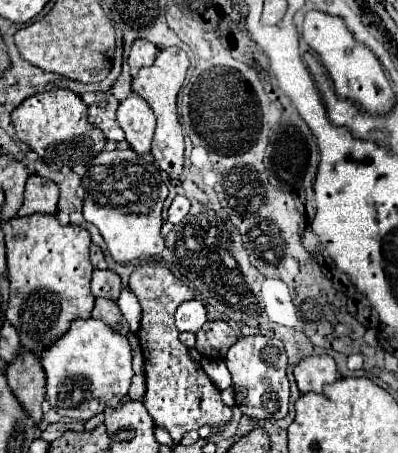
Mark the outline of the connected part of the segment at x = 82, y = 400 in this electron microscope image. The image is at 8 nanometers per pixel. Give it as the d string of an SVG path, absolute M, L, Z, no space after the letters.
M73 320L71 330L43 354L41 364L47 376L47 400L63 418L85 422L103 412L105 406L119 406L129 390L133 378L131 346L125 336L113 332L101 320Z

